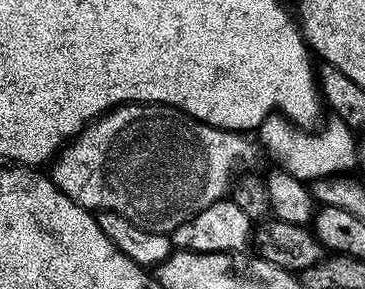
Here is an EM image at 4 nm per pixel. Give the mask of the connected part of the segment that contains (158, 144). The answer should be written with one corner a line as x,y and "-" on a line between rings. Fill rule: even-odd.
121,104
119,108
113,108
112,111
105,112
99,120
93,120
87,128
82,129
75,138
69,140
60,149
58,155
51,161
50,179
56,183
58,190
62,190
62,194
66,194
66,198
70,198
78,206
89,209
93,213
113,212
128,219
142,231
170,234
174,230
178,230
178,226
182,226
187,220
193,220
202,210
206,210
210,205
225,199
229,195
234,177
241,171
240,164
252,164
256,160
257,145
255,143
252,145
248,139
247,135
228,132
225,128
215,128
206,122
196,120
180,111
179,108
173,108
170,104

